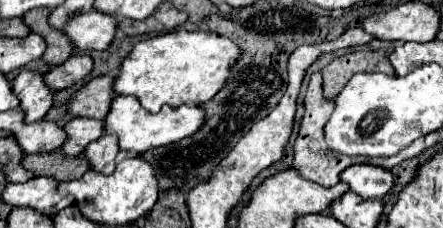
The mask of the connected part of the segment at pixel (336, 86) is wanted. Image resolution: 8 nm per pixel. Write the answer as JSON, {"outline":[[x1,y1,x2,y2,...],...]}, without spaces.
{"outline":[[358,50,344,54,336,60,332,60,324,70,324,94,328,98,334,98,340,88,344,88,344,82,348,82,358,72,386,72,394,74,394,68,388,60,386,50]]}

